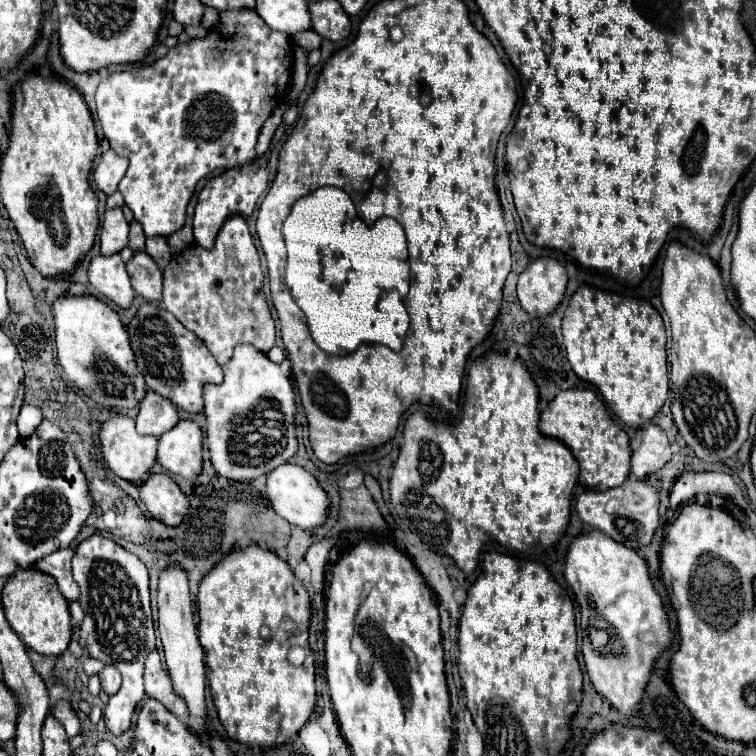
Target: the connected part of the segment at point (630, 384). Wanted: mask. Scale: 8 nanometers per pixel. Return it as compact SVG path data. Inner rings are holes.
M584 286L564 314L562 336L576 376L596 386L626 426L642 428L652 422L668 396L666 330L652 304Z

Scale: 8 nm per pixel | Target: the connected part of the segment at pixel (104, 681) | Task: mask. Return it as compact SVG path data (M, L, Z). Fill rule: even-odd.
M104 666L104 668L100 670L98 678L100 678L102 690L104 690L108 696L112 696L112 694L118 692L118 688L120 688L120 672L118 672L114 666Z

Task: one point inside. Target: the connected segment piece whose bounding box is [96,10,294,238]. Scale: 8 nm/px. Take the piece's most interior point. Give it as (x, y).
(202, 107)

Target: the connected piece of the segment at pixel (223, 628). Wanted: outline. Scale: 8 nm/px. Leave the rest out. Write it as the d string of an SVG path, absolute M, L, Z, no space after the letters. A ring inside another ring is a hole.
M248 546L246 550L232 550L228 556L224 556L218 566L214 570L210 570L210 574L204 576L204 580L200 582L200 590L198 590L198 602L196 602L200 620L198 620L198 640L206 652L206 678L210 684L210 692L214 698L214 706L218 708L218 718L228 734L228 738L240 742L240 744L248 744L248 746L280 746L280 744L288 744L300 730L302 726L310 720L310 714L314 712L316 706L316 688L314 688L314 654L310 650L308 644L308 628L310 628L310 594L306 590L306 586L294 576L292 568L280 560L274 552L264 550L260 546ZM292 646L302 646L306 650L306 660L300 666L292 666L286 660L286 654Z

